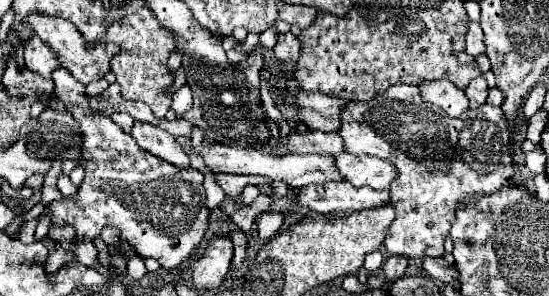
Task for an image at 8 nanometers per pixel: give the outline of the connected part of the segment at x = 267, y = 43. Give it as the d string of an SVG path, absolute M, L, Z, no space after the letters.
M270 27L259 35L259 44L264 48L272 49L277 41L279 32L274 28Z

